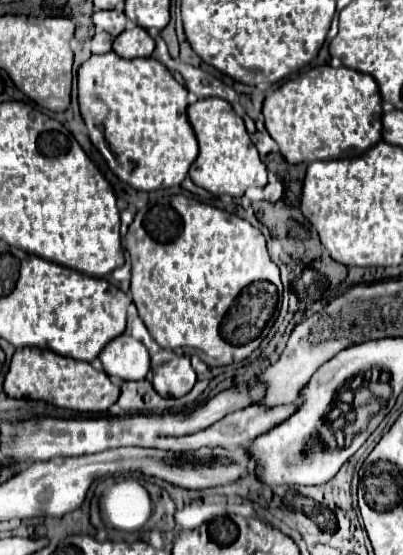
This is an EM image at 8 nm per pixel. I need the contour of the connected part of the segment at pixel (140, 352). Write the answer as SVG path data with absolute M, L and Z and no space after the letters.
M123 333L109 341L105 351L99 355L105 373L123 381L145 379L151 371L151 359L145 345L131 335Z

